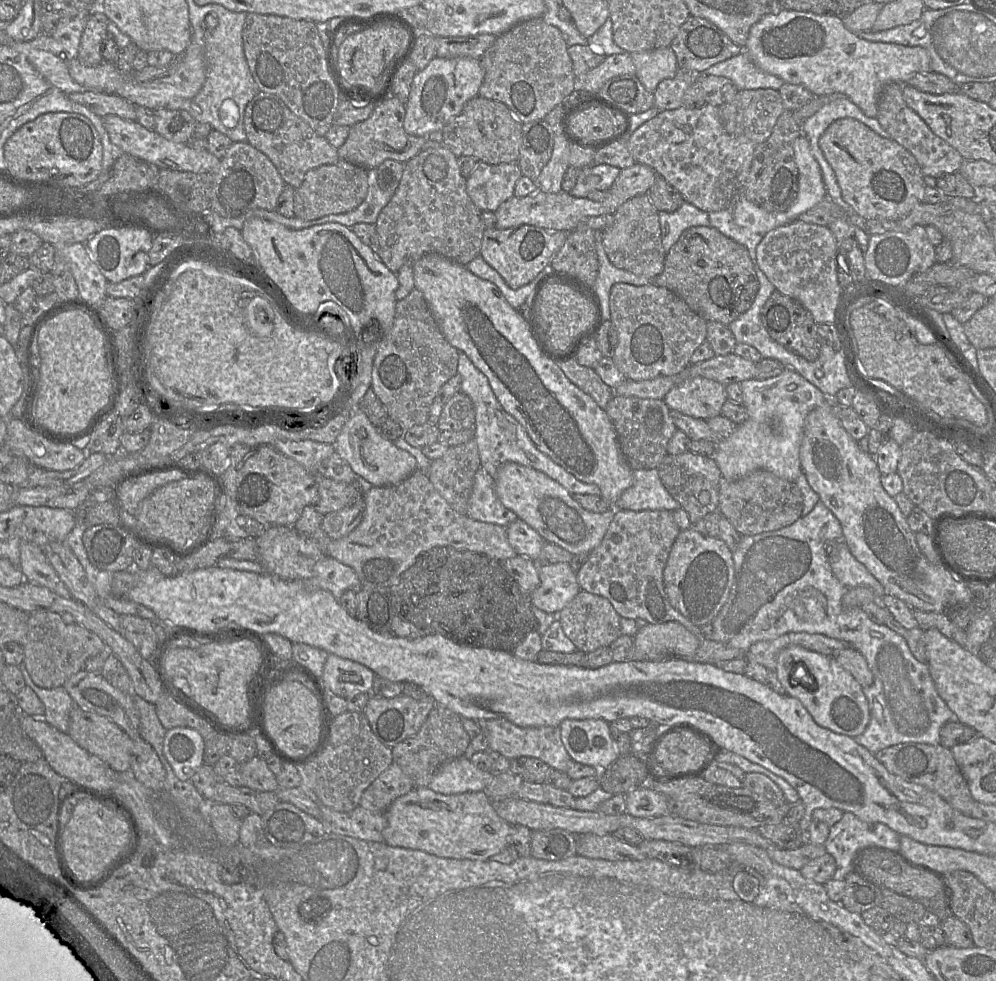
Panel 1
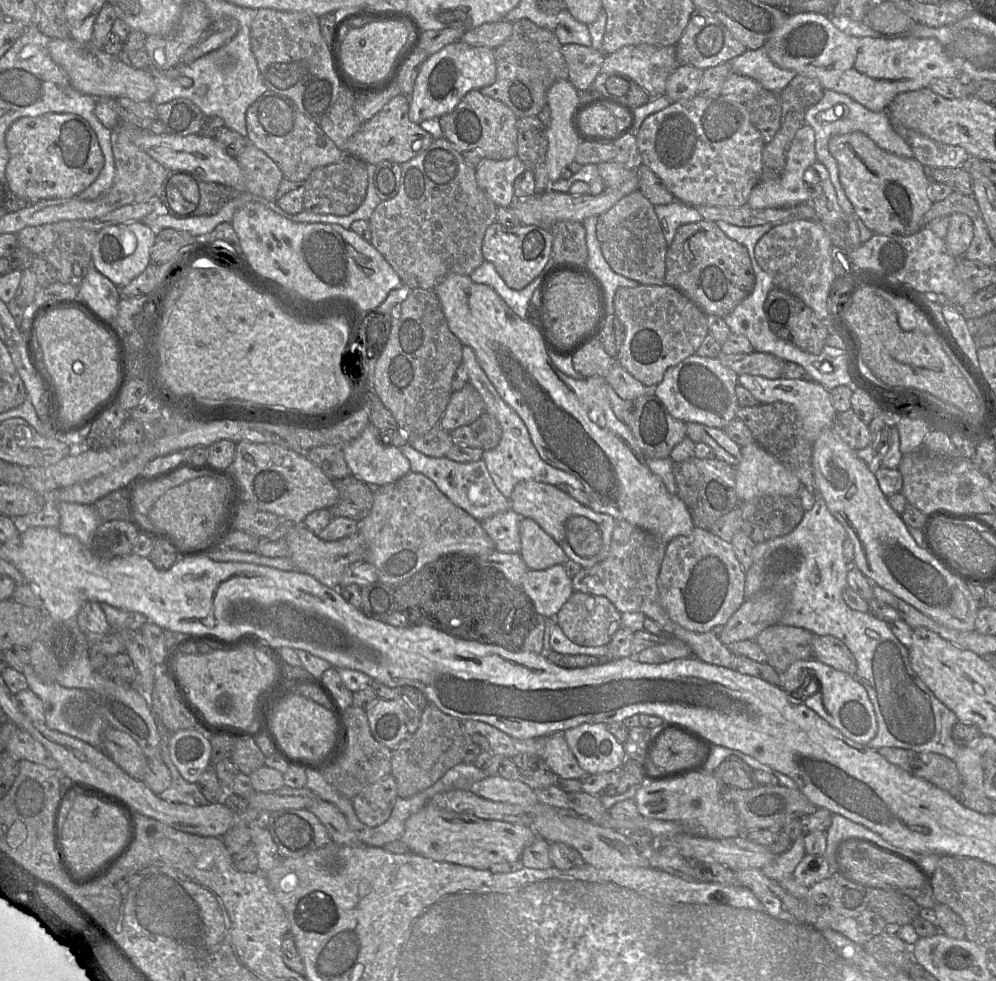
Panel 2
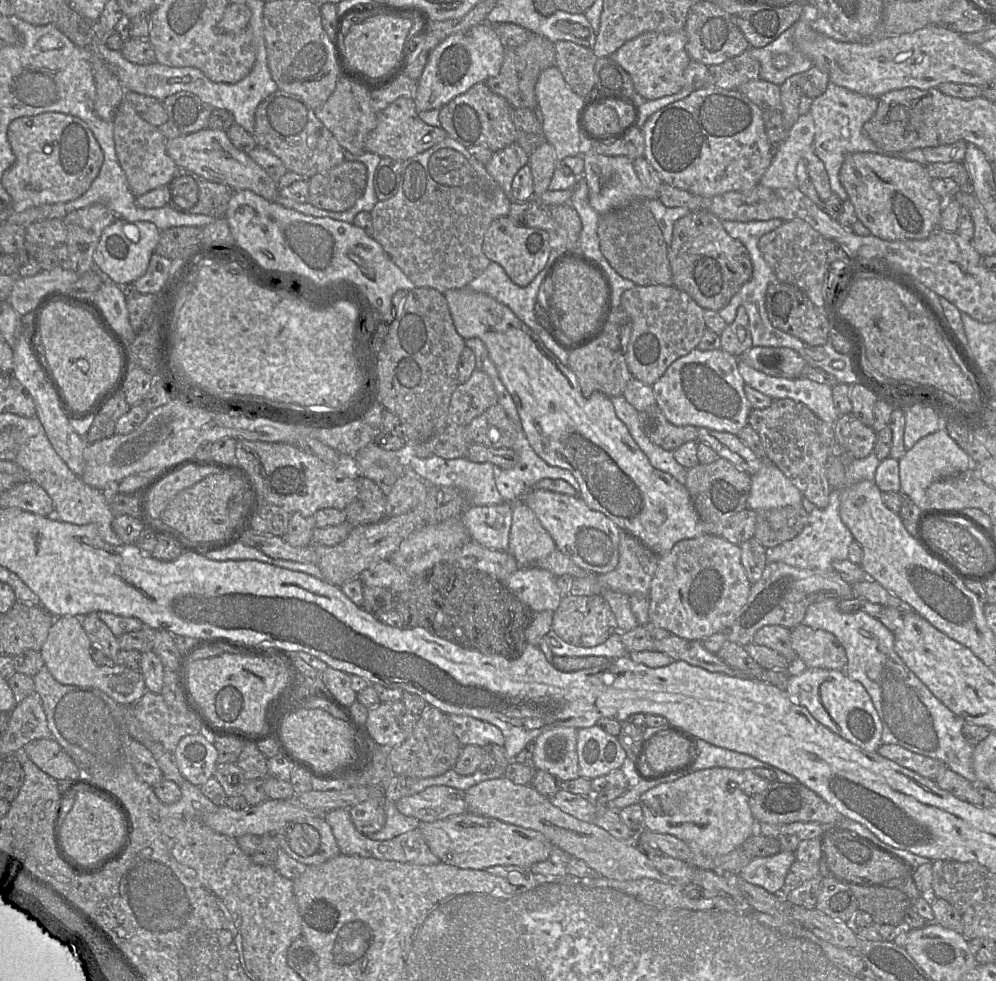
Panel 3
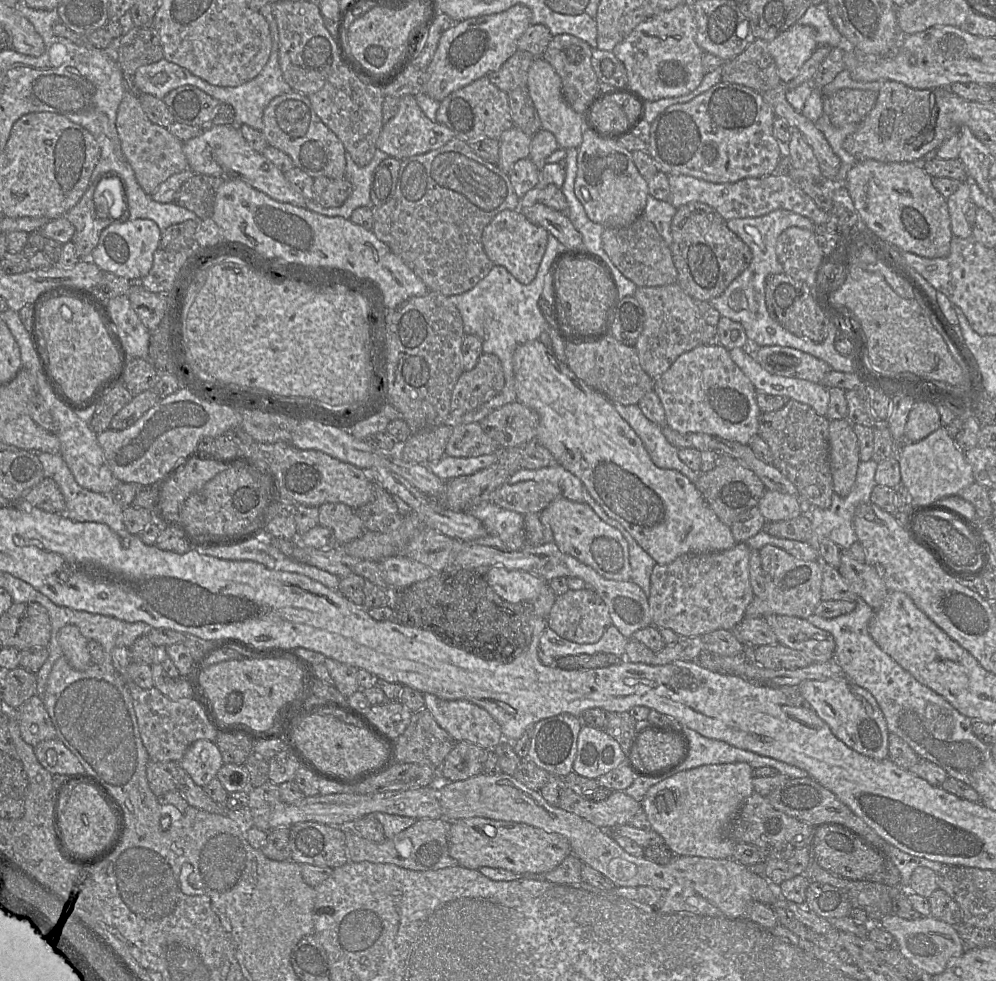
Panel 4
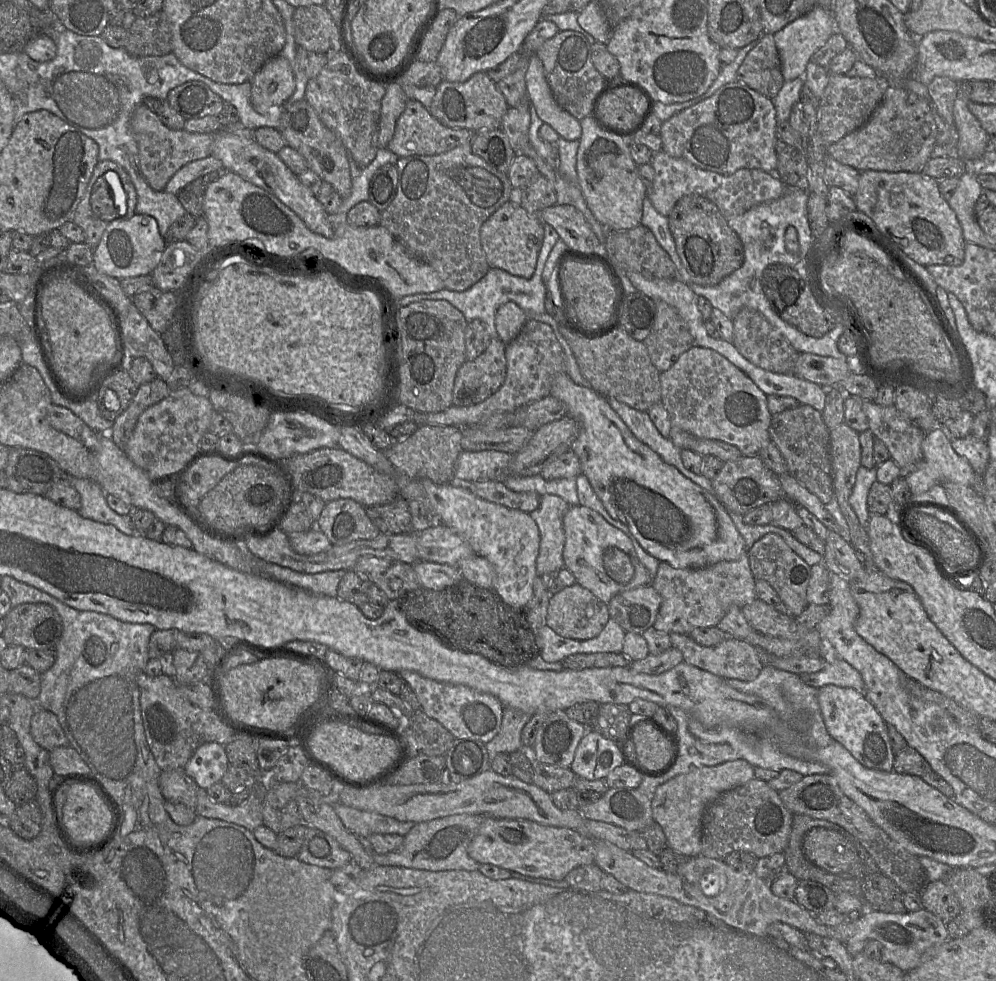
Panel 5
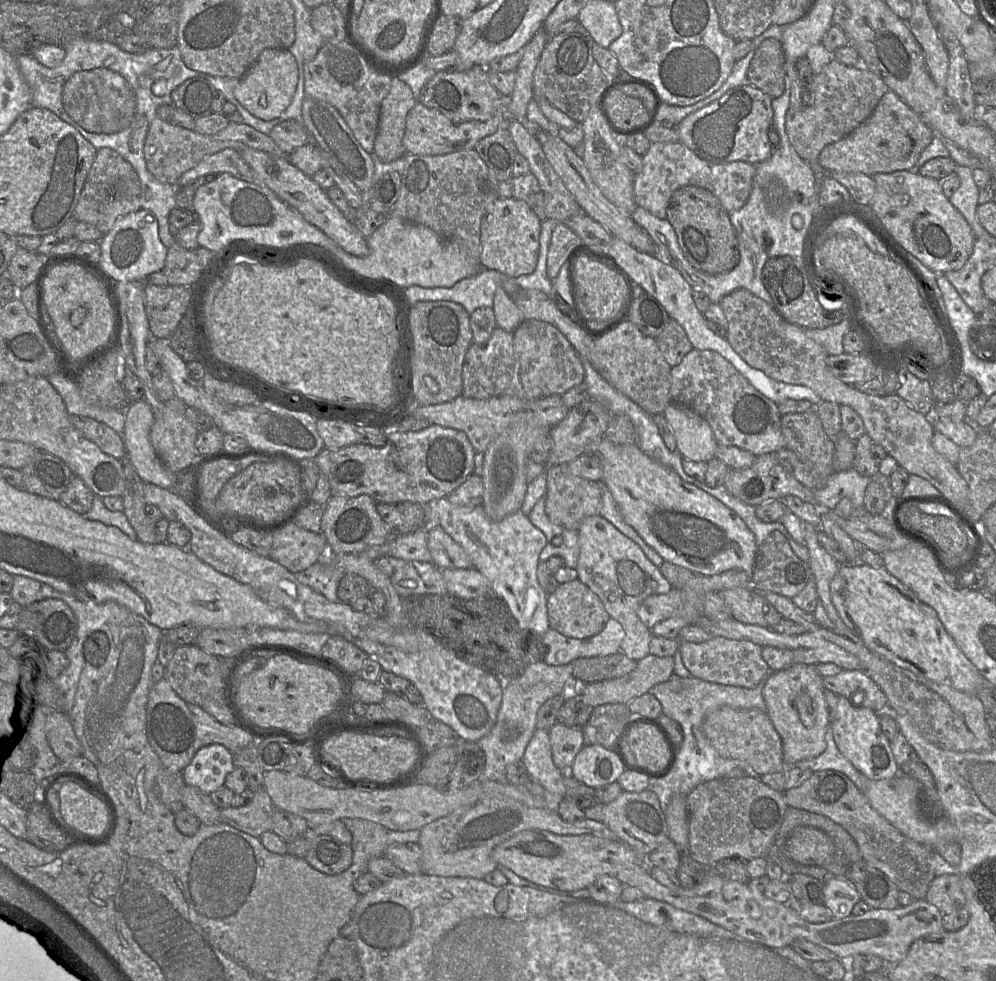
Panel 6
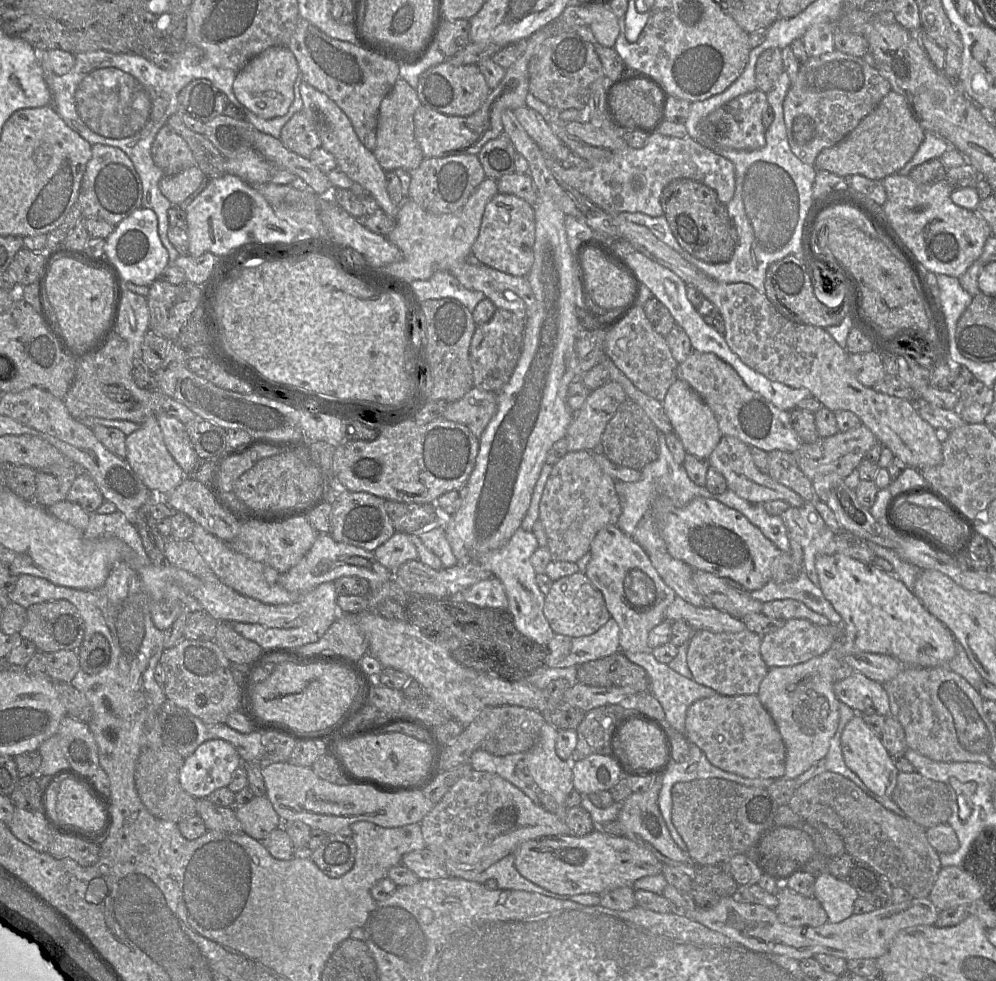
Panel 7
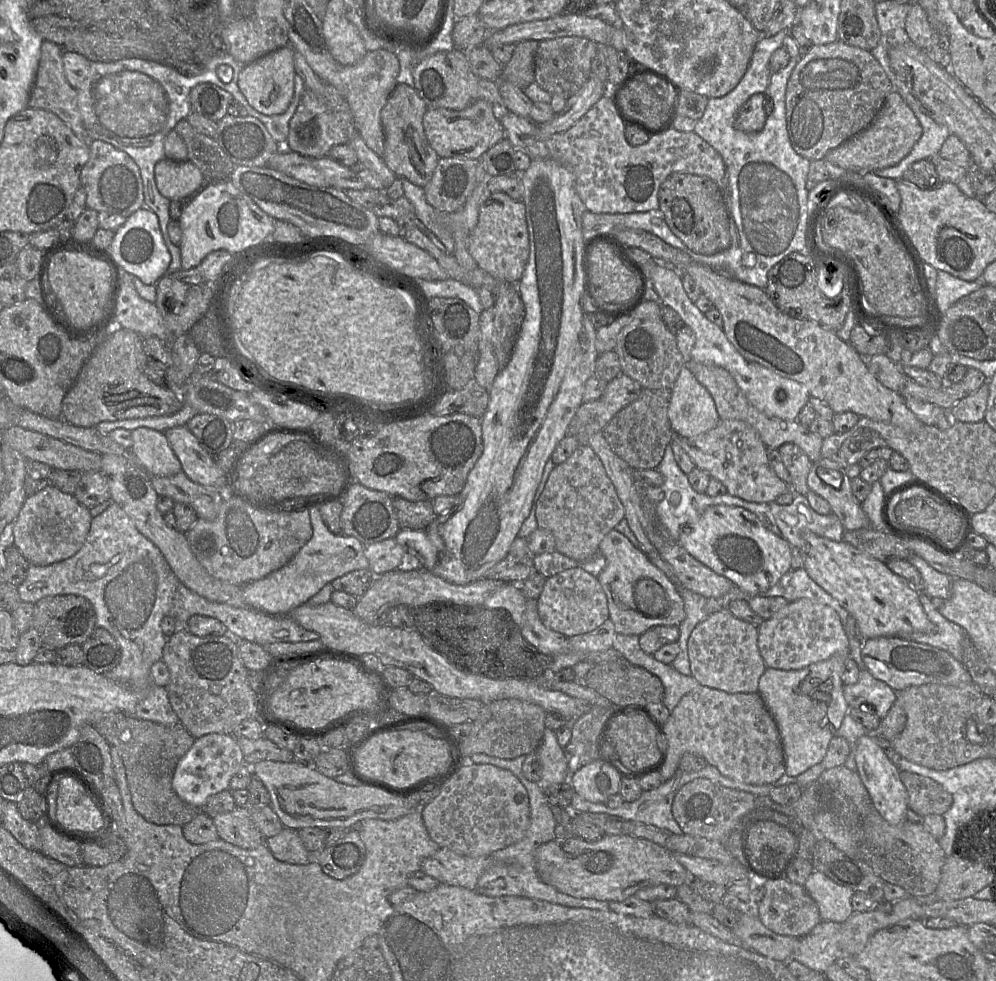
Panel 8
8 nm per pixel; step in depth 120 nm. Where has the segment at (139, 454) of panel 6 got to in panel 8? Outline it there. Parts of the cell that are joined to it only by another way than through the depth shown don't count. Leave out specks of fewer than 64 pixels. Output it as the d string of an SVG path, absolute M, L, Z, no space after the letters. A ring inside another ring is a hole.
M139 427L131 431L131 435L132 453L150 476L172 476L182 471L164 432Z

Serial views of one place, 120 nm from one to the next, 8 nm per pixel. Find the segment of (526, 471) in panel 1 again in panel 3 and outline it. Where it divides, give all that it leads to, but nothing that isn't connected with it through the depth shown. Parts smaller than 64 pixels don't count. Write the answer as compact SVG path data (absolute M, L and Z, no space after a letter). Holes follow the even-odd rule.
M532 489L523 501L537 516L555 542L556 549L590 573L613 571L619 562L620 529L603 513L589 508L582 498L543 489Z

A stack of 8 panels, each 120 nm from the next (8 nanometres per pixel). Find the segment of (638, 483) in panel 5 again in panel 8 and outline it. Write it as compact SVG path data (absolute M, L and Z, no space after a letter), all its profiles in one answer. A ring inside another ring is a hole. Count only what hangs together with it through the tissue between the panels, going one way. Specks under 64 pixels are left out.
M738 506L706 508L697 522L682 528L677 542L691 556L729 579L750 597L762 595L792 570L792 546L787 540L767 529L754 513Z

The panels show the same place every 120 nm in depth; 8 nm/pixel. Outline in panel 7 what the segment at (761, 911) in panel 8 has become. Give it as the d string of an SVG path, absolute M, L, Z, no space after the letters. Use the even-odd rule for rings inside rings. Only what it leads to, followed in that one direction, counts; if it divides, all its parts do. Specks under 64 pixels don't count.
M783 883L776 892L778 904L774 911L779 920L792 927L819 927L828 921L827 914L815 897L798 894Z

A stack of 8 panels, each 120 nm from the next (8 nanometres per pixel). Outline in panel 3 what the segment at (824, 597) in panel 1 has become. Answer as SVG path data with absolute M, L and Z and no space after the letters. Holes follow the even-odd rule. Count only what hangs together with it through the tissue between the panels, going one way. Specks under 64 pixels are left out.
M831 490L827 507L815 507L808 513L806 524L799 534L791 540L766 549L766 562L784 562L801 569L828 571L832 569L833 561L848 559L848 549L854 537L841 520L839 508L839 491ZM825 598L812 603L807 608L801 623L814 629L822 629L832 633L842 644L847 656L845 674L865 687L881 720L881 743L897 744L914 753L937 759L973 785L978 785L972 766L974 746L969 744L962 735L962 727L966 723L965 719L944 705L905 665L894 650L894 633L892 631L878 618L864 611L841 612L838 609L839 601L838 598Z

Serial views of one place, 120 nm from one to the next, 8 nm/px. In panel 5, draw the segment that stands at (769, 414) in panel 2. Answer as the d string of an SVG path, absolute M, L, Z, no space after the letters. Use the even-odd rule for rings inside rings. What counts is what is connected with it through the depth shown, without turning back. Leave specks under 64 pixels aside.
M800 404L772 415L768 433L780 450L788 473L816 495L826 505L834 496L832 466L830 462L830 430L822 414L810 405Z

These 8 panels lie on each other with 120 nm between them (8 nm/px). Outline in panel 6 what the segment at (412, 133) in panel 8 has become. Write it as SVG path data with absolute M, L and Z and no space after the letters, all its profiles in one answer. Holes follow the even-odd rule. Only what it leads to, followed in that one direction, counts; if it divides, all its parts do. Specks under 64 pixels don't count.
M398 77L392 78L390 91L380 106L378 131L373 154L383 163L406 155L403 146L406 116L417 99L410 87Z

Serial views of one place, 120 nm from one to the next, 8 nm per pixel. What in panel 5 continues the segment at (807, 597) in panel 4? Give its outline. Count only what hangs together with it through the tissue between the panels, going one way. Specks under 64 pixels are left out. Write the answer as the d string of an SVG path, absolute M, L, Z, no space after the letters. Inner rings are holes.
M775 533L760 538L748 551L749 565L755 580L765 580L776 591L790 616L800 615L808 606L807 587L811 578L811 566L798 556Z

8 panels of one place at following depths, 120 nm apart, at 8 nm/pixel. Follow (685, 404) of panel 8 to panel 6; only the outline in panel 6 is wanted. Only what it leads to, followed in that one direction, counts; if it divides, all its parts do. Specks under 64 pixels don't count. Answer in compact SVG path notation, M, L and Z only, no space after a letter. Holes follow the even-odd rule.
M671 402L663 415L684 459L708 463L715 458L718 443L708 422L692 409Z

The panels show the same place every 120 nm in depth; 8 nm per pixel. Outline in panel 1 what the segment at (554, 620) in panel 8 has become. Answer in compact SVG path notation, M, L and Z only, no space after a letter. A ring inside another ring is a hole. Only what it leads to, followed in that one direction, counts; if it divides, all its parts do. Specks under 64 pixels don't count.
M580 591L559 613L558 621L561 623L566 637L584 653L594 652L602 647L609 647L621 635L621 617L611 603L598 595Z

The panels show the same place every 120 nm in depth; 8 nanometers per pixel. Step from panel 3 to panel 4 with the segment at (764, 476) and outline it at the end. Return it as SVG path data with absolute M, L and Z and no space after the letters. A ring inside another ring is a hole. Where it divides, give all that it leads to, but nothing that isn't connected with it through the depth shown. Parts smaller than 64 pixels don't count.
M766 489L758 505L766 522L789 520L802 514L799 497Z

